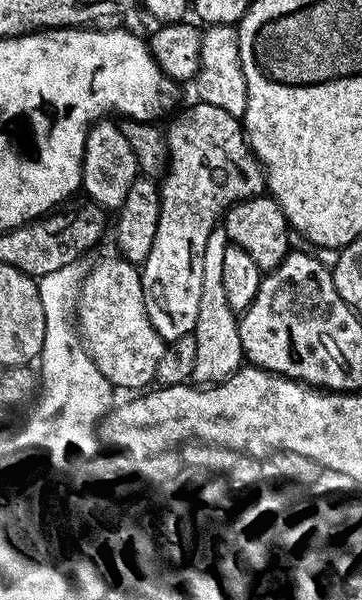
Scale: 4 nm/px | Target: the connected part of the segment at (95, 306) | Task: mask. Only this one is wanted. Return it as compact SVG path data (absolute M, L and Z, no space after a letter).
M120 256L112 257L95 263L82 277L75 325L92 365L107 376L110 384L118 391L141 392L154 385L155 367L163 356L166 342L155 332L151 316L147 316L140 269Z

